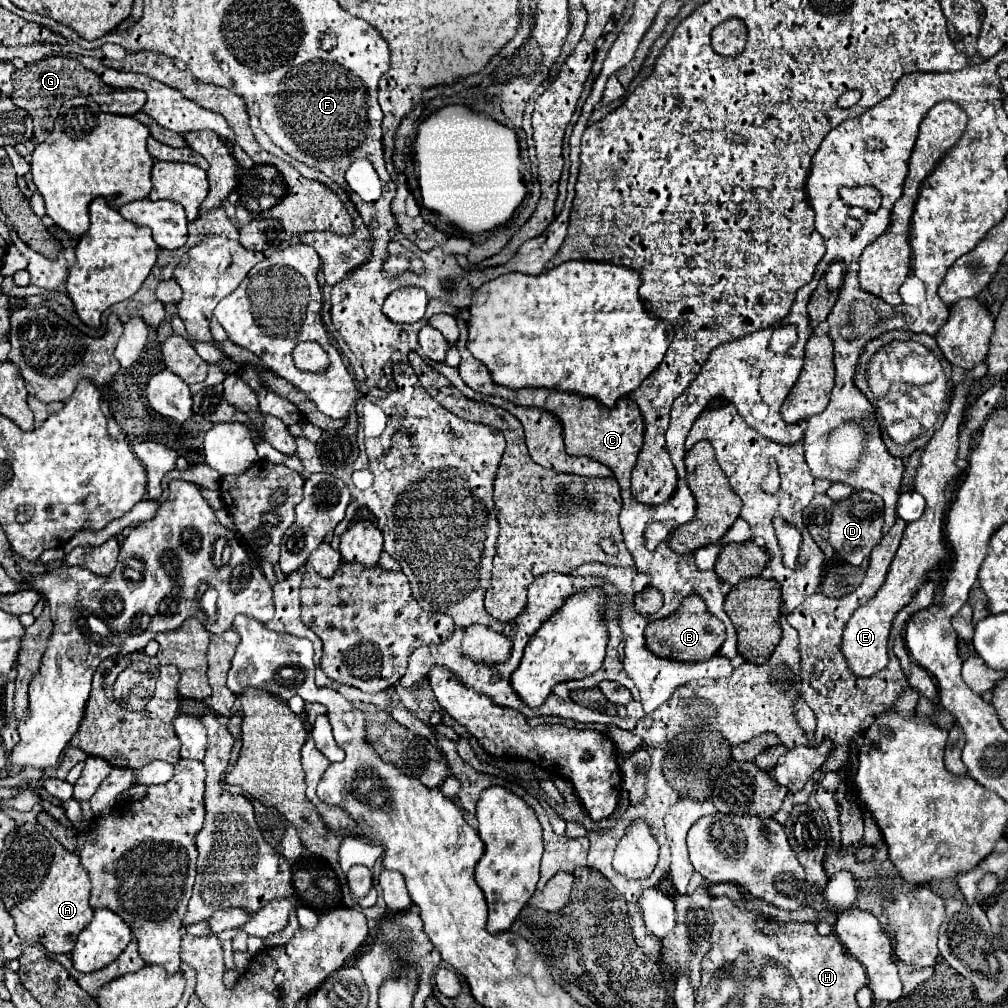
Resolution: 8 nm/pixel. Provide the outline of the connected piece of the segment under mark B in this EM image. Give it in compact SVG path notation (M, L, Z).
M692 594L668 618L650 622L646 626L644 638L646 638L646 648L660 658L676 662L698 662L698 660L710 660L712 656L718 654L726 638L726 630L724 624L706 610L704 600L698 594Z

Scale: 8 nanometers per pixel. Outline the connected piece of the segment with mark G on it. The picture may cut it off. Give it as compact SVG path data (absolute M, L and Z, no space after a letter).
M52 56L52 58L44 58L36 64L28 64L22 70L16 70L12 74L12 82L14 82L14 94L12 94L12 102L20 108L24 108L26 112L32 112L36 108L60 108L62 100L74 98L74 96L90 96L94 102L100 104L102 112L112 112L112 114L124 114L124 116L134 116L136 112L140 112L146 104L146 94L140 90L116 90L108 84L104 84L94 72L86 70L80 62L76 62L74 58L66 58L66 56Z

